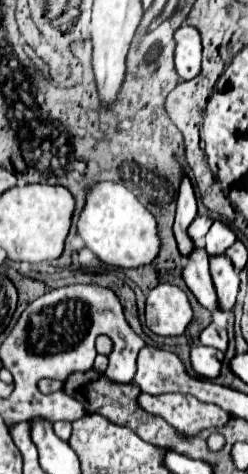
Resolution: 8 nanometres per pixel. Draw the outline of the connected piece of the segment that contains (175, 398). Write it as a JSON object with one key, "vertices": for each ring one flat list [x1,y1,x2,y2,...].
{"vertices":[[140,394,138,404,150,414,166,418,166,422,172,424,178,432,190,436,198,434,202,428,224,426,230,420,230,414,226,414,220,406,198,402,198,398,188,394]]}

